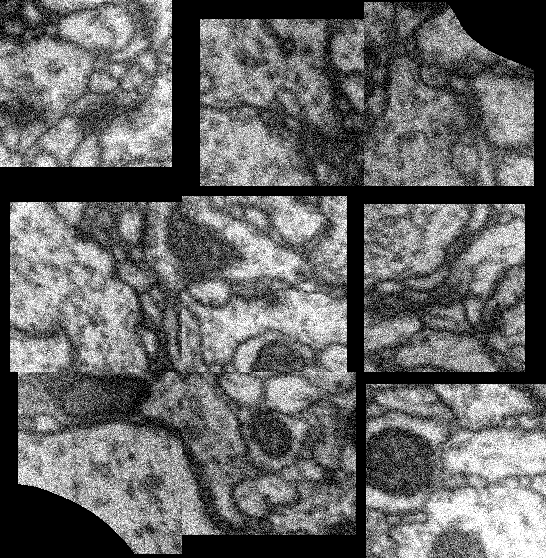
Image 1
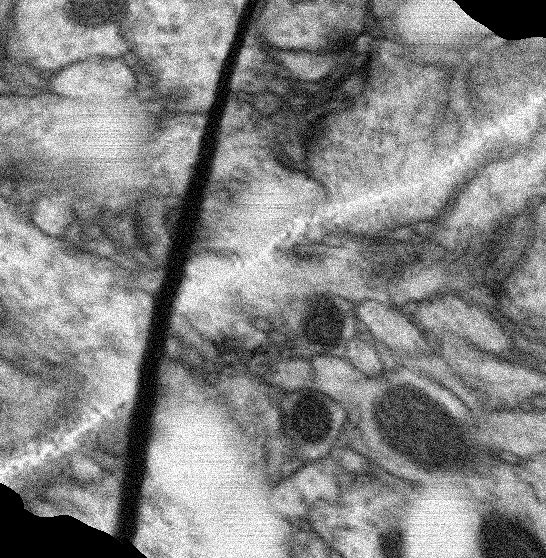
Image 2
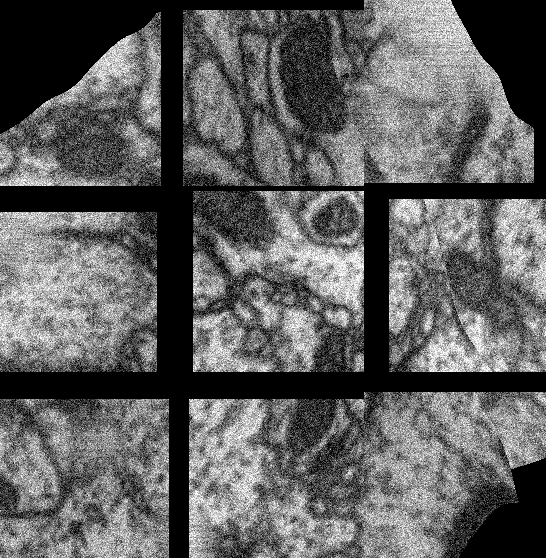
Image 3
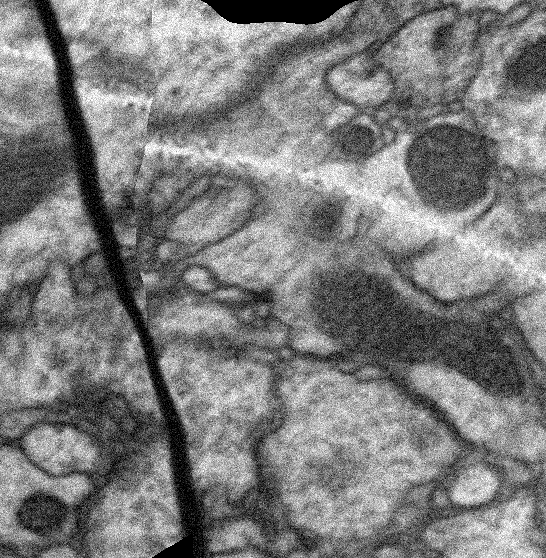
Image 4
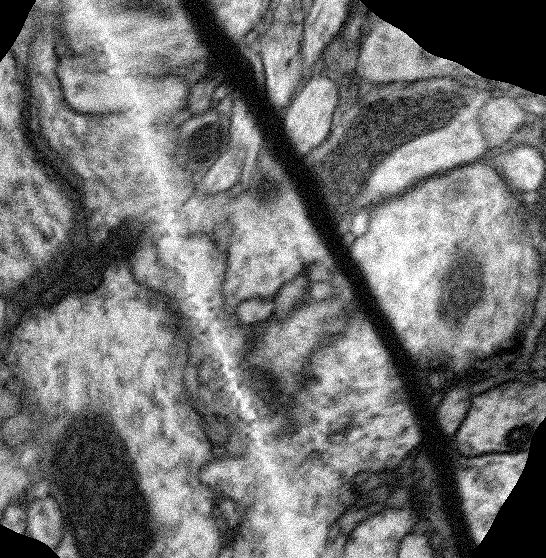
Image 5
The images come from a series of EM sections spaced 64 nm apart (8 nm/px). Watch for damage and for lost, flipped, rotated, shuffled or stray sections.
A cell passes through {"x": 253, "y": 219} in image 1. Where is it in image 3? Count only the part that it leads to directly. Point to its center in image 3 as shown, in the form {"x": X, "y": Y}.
{"x": 256, "y": 342}

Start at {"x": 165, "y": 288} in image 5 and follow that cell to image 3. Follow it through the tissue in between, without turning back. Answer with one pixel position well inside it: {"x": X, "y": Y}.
{"x": 428, "y": 319}

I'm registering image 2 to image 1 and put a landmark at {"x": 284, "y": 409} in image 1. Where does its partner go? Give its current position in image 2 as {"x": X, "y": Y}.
{"x": 325, "y": 390}

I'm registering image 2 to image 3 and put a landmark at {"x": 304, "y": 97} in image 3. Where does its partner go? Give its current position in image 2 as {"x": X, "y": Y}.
{"x": 411, "y": 403}

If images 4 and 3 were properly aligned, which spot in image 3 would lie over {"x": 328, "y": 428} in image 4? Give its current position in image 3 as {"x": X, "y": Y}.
{"x": 101, "y": 305}

